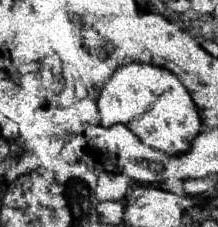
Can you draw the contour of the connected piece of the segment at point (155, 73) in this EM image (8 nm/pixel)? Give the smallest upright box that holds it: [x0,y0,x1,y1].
[96,62,202,154]

